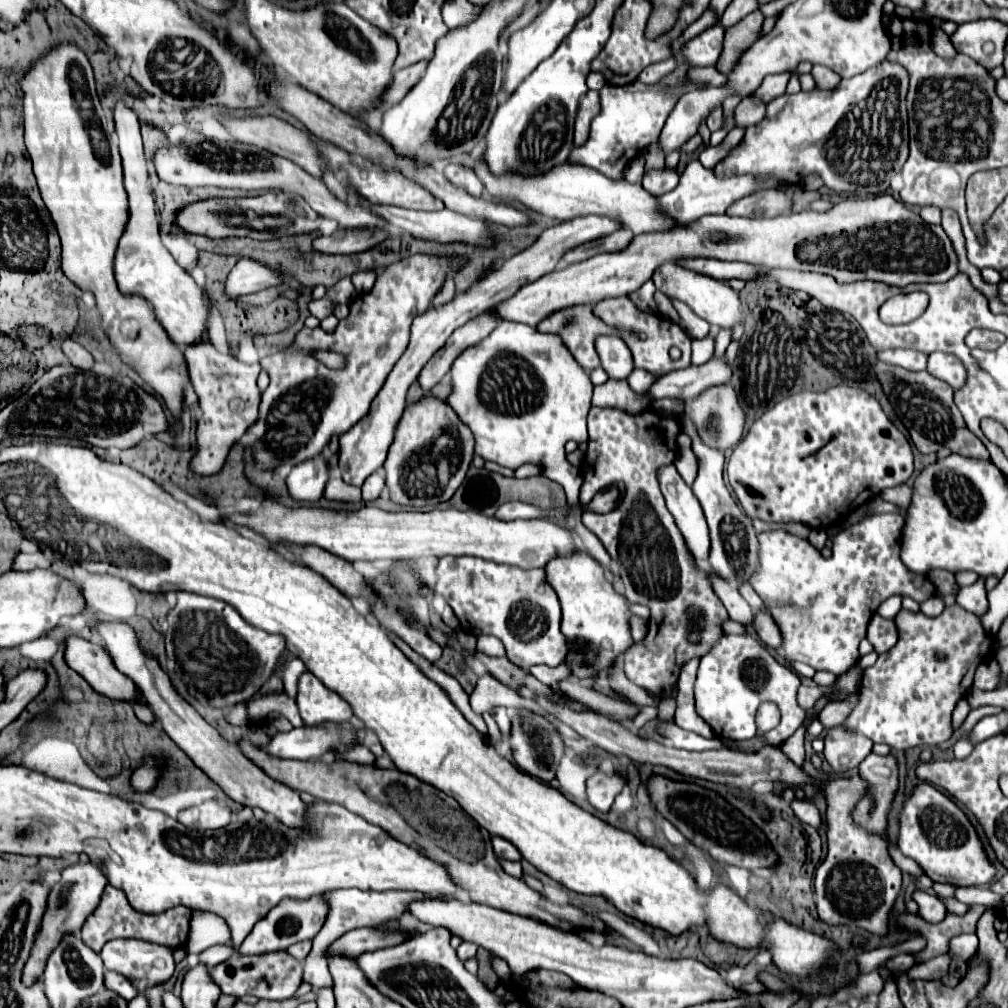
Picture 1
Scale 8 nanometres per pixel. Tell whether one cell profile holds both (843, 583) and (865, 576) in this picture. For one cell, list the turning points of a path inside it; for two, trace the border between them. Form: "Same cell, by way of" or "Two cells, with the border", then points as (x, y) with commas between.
Same cell, by way of (860, 570)

